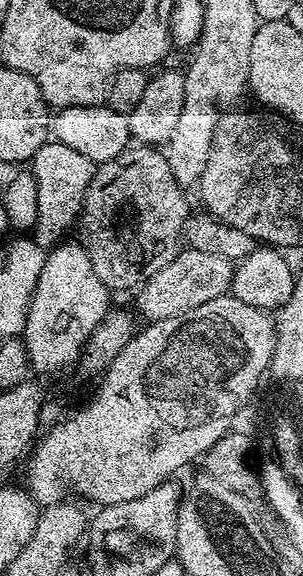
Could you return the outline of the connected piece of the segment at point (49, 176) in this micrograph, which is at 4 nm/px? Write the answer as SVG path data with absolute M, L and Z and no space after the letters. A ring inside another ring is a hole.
M56 141L44 143L31 160L31 174L37 183L37 215L31 237L41 248L52 250L62 242L65 233L78 222L87 186L97 172L95 164L83 153ZM33 167L33 168L32 168Z

